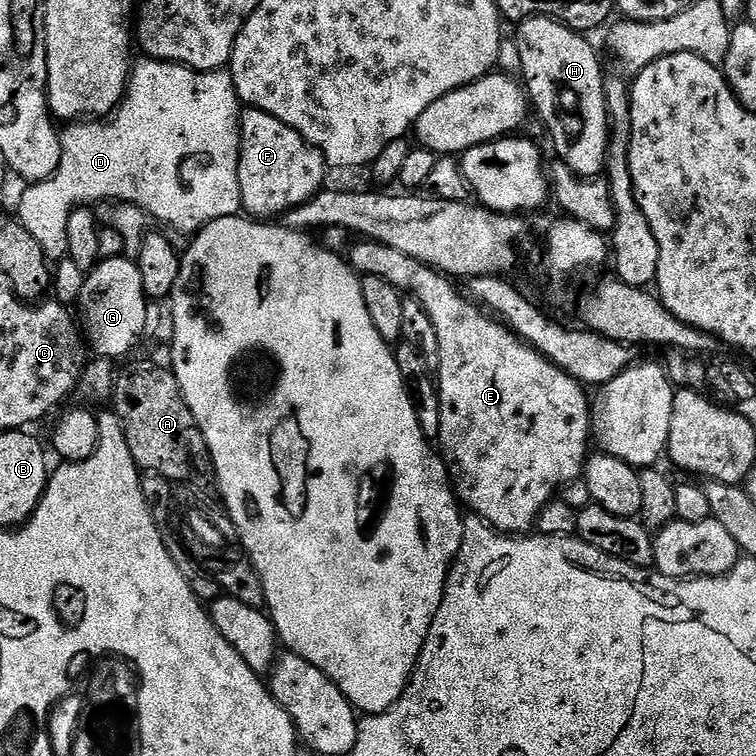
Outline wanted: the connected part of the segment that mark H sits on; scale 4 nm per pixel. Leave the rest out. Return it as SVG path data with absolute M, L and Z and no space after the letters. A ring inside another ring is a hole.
M530 16L519 21L517 28L520 29L514 33L514 39L518 54L522 54L522 70L519 75L535 115L536 112L540 115L540 120L552 139L552 148L556 151L555 159L570 166L570 170L578 176L599 177L604 171L610 129L604 93L606 69L600 65L600 56L588 41L591 39L587 35L570 30L564 24L559 24L551 16Z

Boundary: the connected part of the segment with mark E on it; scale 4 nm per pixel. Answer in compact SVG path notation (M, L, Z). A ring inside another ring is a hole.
M361 239L360 244L353 243L346 259L361 277L377 276L386 282L390 282L401 293L411 294L416 303L420 305L422 311L430 314L430 322L434 322L436 331L435 351L440 351L440 376L438 375L438 391L440 394L440 409L442 410L442 426L440 427L440 439L438 441L438 451L448 468L448 479L452 482L452 491L455 492L457 501L465 509L480 515L479 519L483 523L493 527L498 532L505 534L528 534L533 531L540 511L559 493L565 484L572 480L581 479L584 475L584 466L590 455L590 433L592 430L592 410L590 407L590 396L587 396L585 385L580 384L573 376L563 372L558 366L554 366L538 350L534 350L524 343L507 324L499 319L493 318L485 312L479 304L472 303L467 295L461 294L451 279L442 272L437 272L435 268L402 254L402 250L394 250L394 246L382 246L373 240Z

